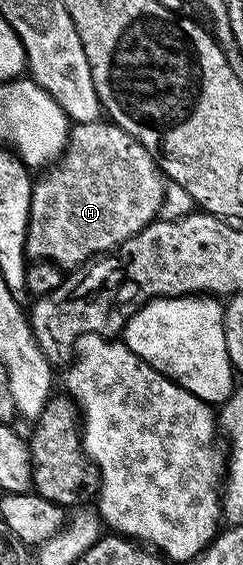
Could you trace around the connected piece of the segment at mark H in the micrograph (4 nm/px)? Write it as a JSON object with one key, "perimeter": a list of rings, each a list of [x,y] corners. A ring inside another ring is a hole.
{"perimeter":[[[104,118],[72,124],[63,152],[55,163],[35,177],[25,240],[27,255],[32,260],[49,260],[59,268],[71,270],[88,263],[97,254],[119,249],[134,234],[157,219],[164,202],[165,187],[152,153],[146,151],[133,136],[126,134],[126,130]]]}

